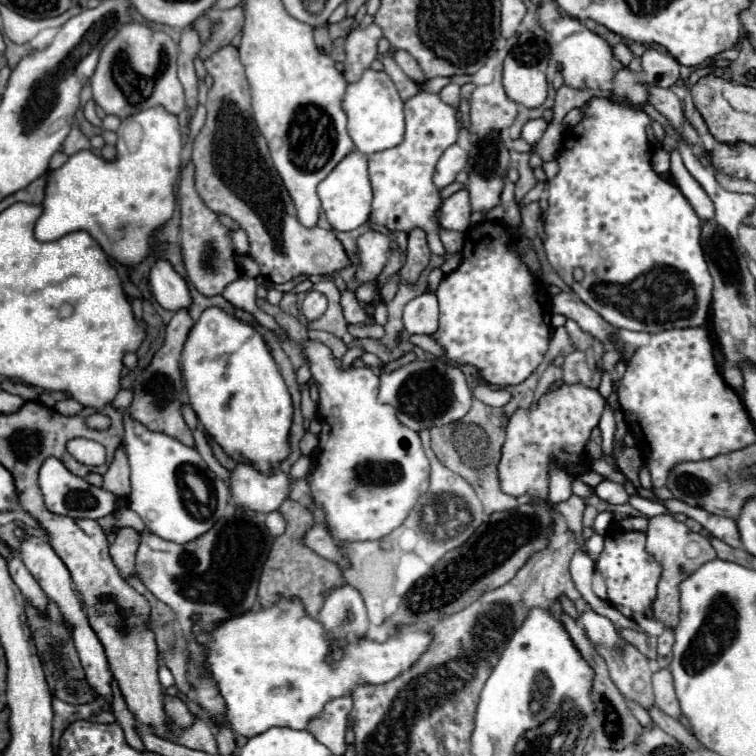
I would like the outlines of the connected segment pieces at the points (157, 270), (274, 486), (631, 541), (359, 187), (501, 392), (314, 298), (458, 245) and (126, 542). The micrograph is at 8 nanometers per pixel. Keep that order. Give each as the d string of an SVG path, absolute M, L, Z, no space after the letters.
M158 261L150 271L150 287L154 299L168 311L182 311L192 307L192 293L188 283L172 269L168 261Z
M236 465L230 473L232 479L232 505L242 505L246 509L254 509L258 513L278 511L284 499L292 493L292 481L280 469L274 469L272 475L258 473L252 465Z
M614 529L614 533L606 535L604 551L596 559L596 569L602 571L604 583L610 589L610 603L614 607L620 607L620 611L626 617L632 617L636 613L652 613L652 603L656 599L656 585L662 575L662 565L646 551L646 533Z
M352 151L346 155L334 171L318 185L318 197L322 201L322 209L328 217L328 223L334 227L334 231L352 231L368 221L370 205L372 205L372 189L368 181L366 171L366 155Z
M477 385L473 391L474 396L493 407L502 407L506 405L512 396L505 388L491 389L487 385Z
M308 291L306 297L304 297L304 301L302 301L300 311L302 311L302 315L308 321L314 321L314 319L318 319L326 311L326 305L328 305L328 301L326 301L326 297L322 293Z
M440 229L440 239L446 247L446 253L452 255L452 253L458 253L462 249L462 239L464 239L464 233L446 233Z
M122 527L116 531L116 541L110 545L110 557L120 569L122 577L134 575L134 553L138 547L138 531Z

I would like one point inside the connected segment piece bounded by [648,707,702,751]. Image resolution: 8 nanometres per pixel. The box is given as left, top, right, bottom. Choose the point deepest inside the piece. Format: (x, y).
(673, 727)

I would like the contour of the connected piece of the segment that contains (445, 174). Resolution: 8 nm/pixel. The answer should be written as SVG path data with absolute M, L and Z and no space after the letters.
M452 145L444 151L444 155L440 157L438 165L436 165L436 173L434 173L434 185L436 189L444 189L450 183L454 183L456 175L464 169L468 159L468 153L464 149L460 149L458 145Z

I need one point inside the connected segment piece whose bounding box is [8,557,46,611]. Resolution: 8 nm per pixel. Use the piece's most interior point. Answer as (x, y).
(21, 575)

